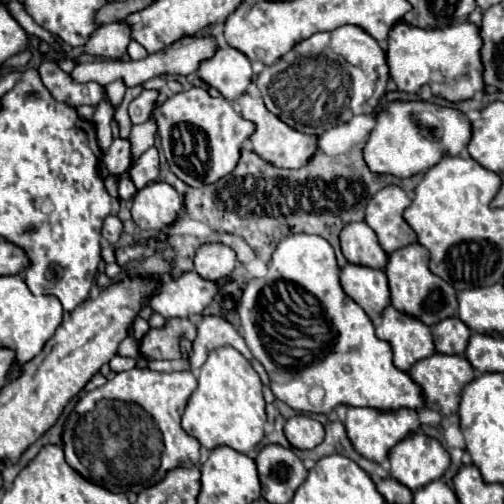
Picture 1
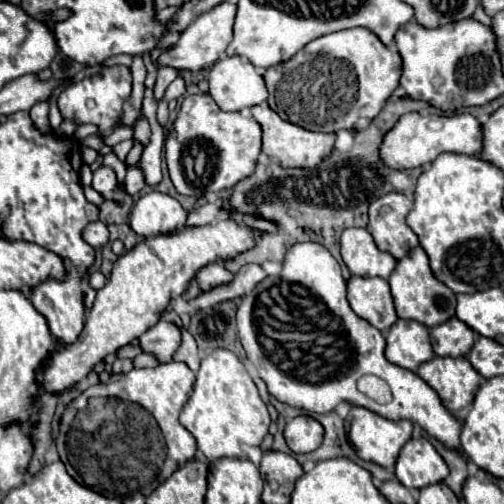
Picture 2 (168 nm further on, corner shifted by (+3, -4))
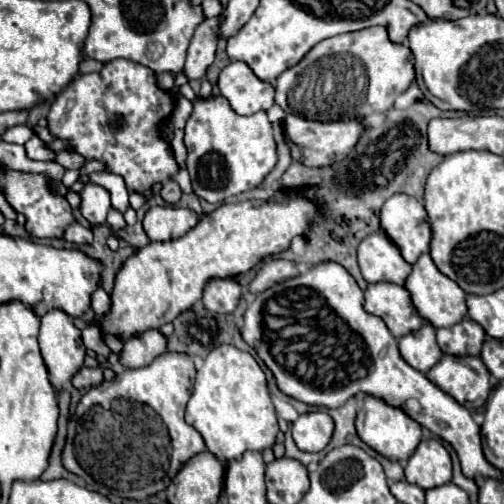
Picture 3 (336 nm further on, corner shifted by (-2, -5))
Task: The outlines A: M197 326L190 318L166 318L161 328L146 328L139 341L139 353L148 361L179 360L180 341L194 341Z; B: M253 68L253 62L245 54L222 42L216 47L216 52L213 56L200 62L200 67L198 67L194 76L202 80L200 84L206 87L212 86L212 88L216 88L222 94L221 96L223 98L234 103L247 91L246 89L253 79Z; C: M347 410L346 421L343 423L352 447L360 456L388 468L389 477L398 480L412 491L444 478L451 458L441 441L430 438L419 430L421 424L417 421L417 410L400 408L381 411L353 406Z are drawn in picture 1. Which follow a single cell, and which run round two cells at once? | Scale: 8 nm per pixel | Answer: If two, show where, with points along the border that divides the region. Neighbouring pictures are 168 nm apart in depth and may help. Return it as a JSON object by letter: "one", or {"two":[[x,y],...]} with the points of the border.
{"A":"one","B":"one","C":{"two":[[419,430],[409,433],[389,450],[387,453],[388,467]]}}

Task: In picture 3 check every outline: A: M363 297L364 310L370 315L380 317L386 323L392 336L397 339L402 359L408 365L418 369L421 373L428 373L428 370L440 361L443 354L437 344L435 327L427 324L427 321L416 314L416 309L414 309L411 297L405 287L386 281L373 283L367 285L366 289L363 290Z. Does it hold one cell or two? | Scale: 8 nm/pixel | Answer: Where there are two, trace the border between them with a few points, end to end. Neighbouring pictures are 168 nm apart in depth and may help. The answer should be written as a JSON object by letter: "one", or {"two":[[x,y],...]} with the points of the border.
{"A":{"two":[[426,324],[422,324],[417,329],[397,339]]}}

